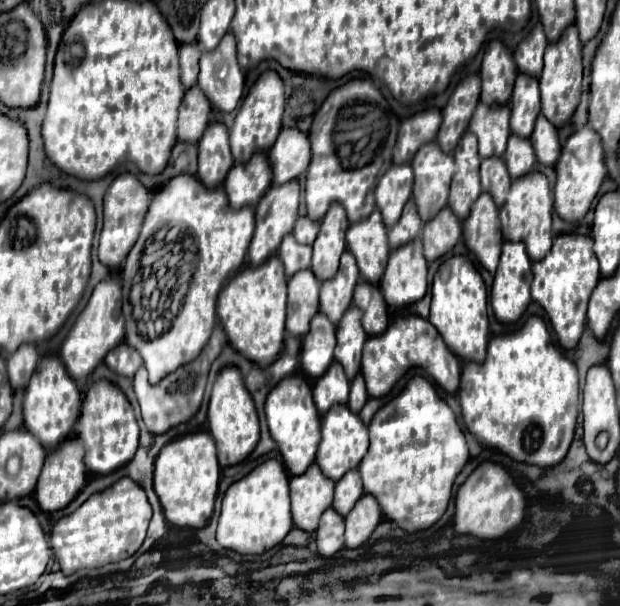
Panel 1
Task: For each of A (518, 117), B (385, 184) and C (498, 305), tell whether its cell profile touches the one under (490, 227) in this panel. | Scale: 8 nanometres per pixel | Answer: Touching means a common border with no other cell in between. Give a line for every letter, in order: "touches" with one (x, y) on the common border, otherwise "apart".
A: apart
B: apart
C: touches (499, 257)

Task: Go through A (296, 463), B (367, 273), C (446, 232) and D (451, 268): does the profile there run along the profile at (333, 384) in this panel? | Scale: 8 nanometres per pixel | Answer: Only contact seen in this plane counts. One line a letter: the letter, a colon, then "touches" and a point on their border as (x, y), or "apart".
A: touches (313, 399)
B: apart
C: apart
D: apart

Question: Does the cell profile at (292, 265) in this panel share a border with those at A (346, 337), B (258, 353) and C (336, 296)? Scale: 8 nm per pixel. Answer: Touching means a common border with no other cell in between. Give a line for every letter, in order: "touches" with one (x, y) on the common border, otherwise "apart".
A: apart
B: touches (282, 264)
C: apart

